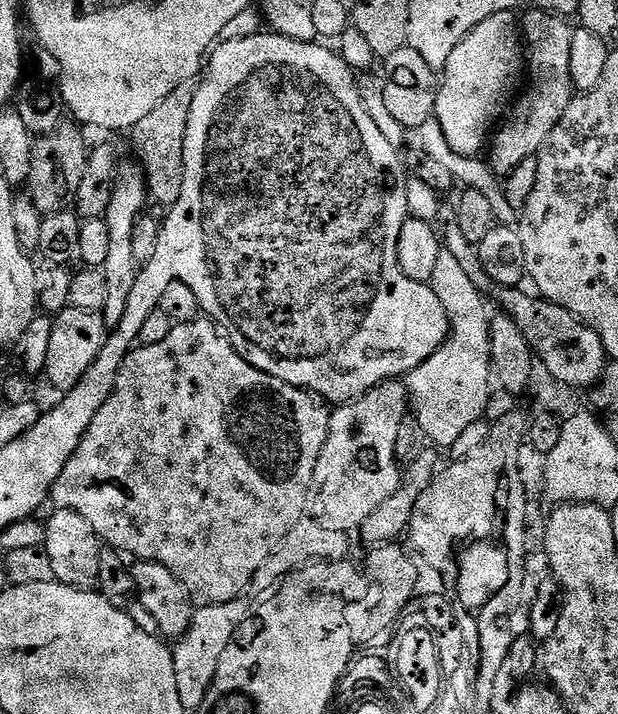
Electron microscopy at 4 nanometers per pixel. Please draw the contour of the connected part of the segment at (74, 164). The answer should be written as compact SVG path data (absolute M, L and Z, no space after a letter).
M71 123L61 124L48 135L39 137L32 145L26 192L42 214L66 212L77 203L76 195L82 184L83 171L86 170L90 144L84 141L83 134L79 132L81 129L75 123Z

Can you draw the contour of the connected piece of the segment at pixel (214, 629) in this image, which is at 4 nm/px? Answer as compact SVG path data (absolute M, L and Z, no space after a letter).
M241 598L225 604L210 604L201 607L195 613L192 625L183 636L179 637L177 644L180 645L175 645L172 654L176 671L176 685L180 689L200 688L200 690L207 690L210 687L226 646L232 640L232 636L241 622L248 617L250 604L249 601L246 601L247 599Z

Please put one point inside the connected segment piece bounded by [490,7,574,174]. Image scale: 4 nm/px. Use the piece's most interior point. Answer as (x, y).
(547, 37)

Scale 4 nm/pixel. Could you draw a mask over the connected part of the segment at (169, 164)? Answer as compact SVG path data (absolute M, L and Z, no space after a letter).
M185 82L178 85L165 100L142 122L138 122L131 129L130 136L136 139L136 148L140 151L139 163L144 169L144 178L148 181L148 191L153 201L171 206L178 202L182 194L182 178L184 177L184 139L190 106L196 97L196 88L191 83Z

